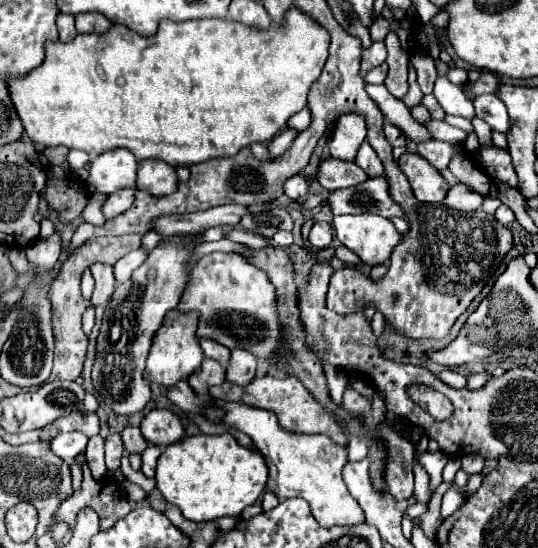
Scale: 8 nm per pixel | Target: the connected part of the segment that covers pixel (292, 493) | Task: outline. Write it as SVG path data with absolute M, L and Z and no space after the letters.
M211 399L209 407L217 407L223 411L219 419L221 425L229 429L237 429L251 437L253 445L265 455L269 467L269 481L267 489L277 495L277 499L289 497L303 497L311 505L311 513L321 527L335 527L335 525L359 525L365 521L361 507L347 491L341 469L347 463L347 447L333 443L327 435L299 435L289 433L277 425L277 415L241 405L241 403L225 403L219 399Z

